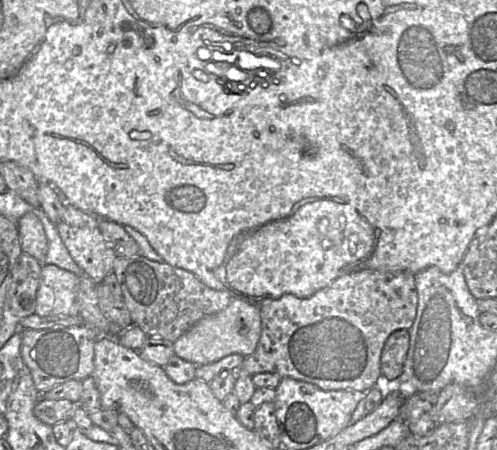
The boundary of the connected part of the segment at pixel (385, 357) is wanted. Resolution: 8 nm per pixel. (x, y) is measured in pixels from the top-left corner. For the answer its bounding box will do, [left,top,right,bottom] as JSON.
[381,329,410,380]

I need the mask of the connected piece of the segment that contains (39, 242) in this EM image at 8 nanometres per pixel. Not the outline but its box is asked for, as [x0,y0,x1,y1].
[18,212,48,265]

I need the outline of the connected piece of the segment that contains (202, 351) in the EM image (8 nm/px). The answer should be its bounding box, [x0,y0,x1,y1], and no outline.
[174,299,261,366]

